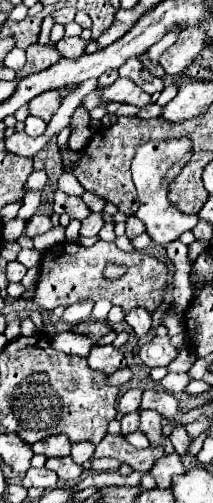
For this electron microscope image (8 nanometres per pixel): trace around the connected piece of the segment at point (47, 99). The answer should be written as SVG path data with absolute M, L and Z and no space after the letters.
M43 91L41 95L33 97L27 105L29 105L29 115L41 117L45 123L49 123L49 119L61 105L61 95L59 91Z

